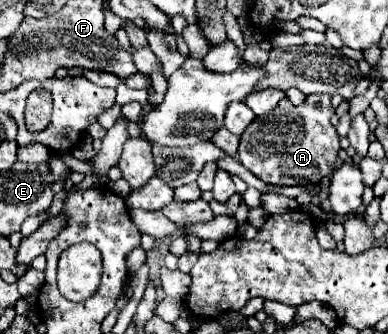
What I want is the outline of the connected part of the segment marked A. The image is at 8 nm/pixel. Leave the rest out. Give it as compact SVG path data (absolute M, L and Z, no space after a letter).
M310 94L300 106L294 106L284 98L278 102L274 112L258 116L240 136L240 162L266 184L318 184L334 170L340 152L336 128L330 124L332 114L334 106L330 104L330 94Z

